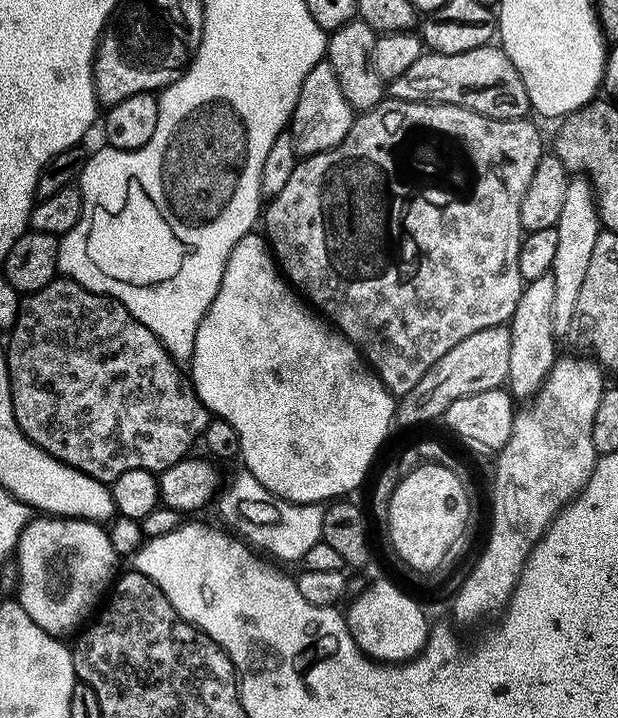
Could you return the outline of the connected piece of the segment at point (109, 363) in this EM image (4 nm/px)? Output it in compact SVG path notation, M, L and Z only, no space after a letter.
M57 278L46 290L38 290L33 296L23 297L16 327L7 337L8 377L12 383L12 401L14 402L14 418L30 438L46 454L55 460L61 460L66 466L94 478L98 482L112 486L124 474L134 470L161 474L171 467L182 463L193 455L192 447L201 443L204 431L208 429L210 413L204 404L196 397L196 389L180 373L181 365L172 359L166 346L142 322L138 322L113 296L100 296L97 292L86 290L67 278Z

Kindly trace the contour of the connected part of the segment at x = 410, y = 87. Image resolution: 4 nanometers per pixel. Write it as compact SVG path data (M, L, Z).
M496 46L453 56L425 54L402 74L402 78L391 81L390 96L408 104L458 106L491 120L523 120L532 112L530 94L526 94L526 86L518 70L514 70L514 62Z

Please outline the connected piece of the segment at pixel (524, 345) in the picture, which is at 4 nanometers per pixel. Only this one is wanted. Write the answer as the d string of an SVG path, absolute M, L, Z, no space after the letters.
M550 274L527 285L522 294L522 302L518 302L518 310L510 325L512 353L510 354L510 374L508 375L510 391L517 401L531 401L539 392L540 387L548 380L548 375L552 373L552 367L556 365L558 337L553 328L555 295L556 280L553 274Z

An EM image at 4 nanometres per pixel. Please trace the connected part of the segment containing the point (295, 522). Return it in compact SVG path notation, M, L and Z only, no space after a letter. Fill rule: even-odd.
M241 474L228 489L226 488L219 497L218 505L220 504L220 512L224 515L225 522L229 524L227 527L237 528L232 530L261 553L269 552L264 554L269 557L277 556L280 560L302 562L306 554L314 550L314 546L322 543L325 509L321 505L289 504L288 501L270 494L270 490L263 488L254 477L247 474Z

